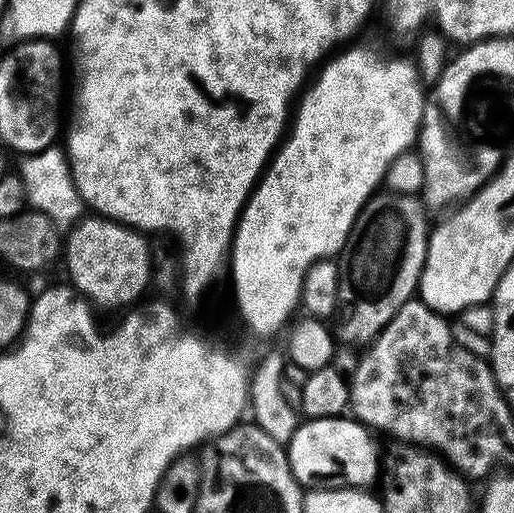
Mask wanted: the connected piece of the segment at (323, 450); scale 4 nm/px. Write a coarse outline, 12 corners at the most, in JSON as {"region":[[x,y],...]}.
{"region":[[303,419],[285,445],[303,489],[323,487],[322,456],[350,452],[365,489],[380,472],[375,437],[354,440],[359,421]]}

